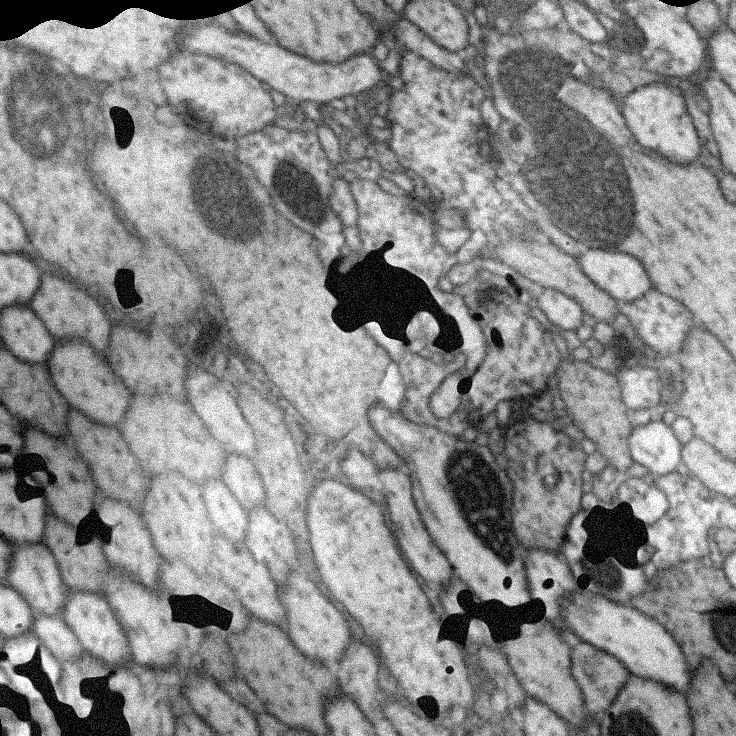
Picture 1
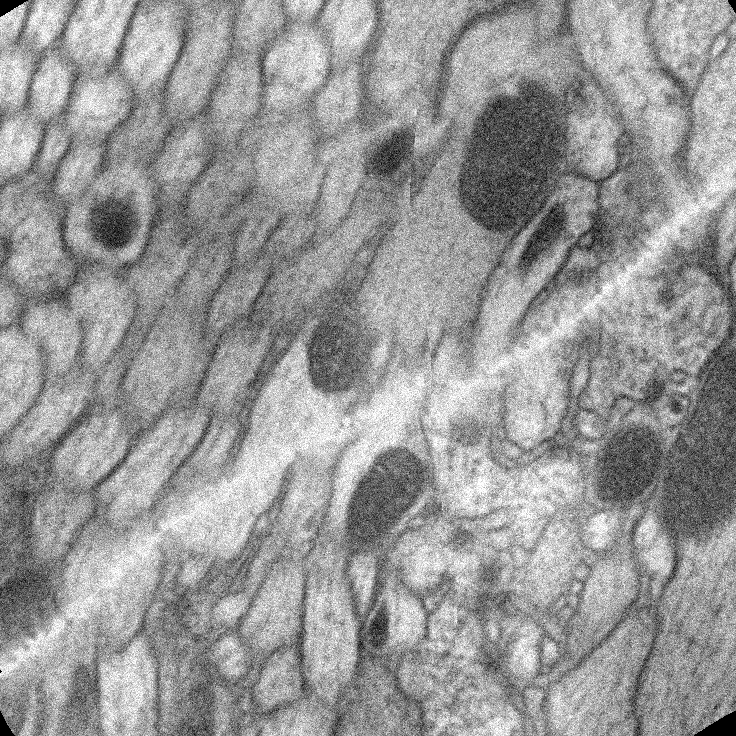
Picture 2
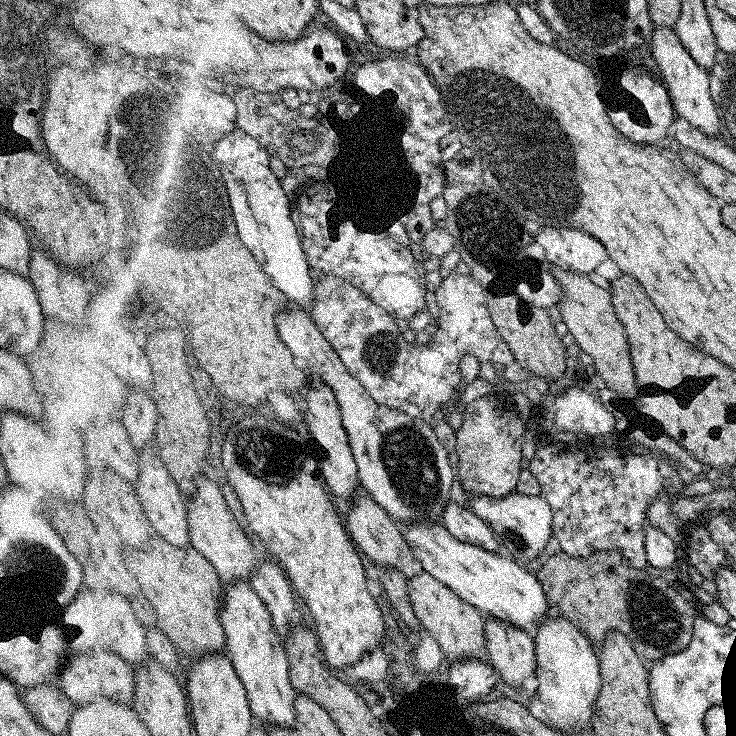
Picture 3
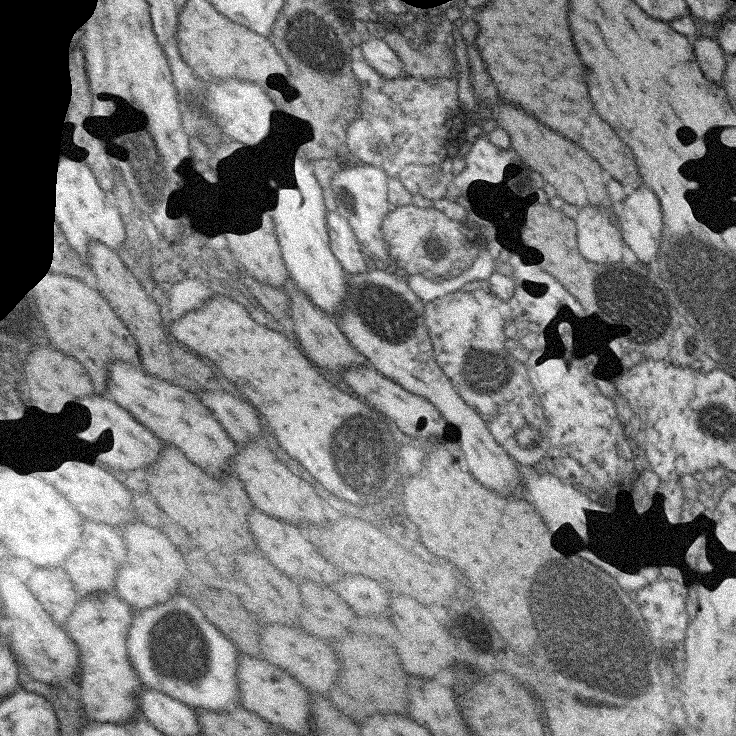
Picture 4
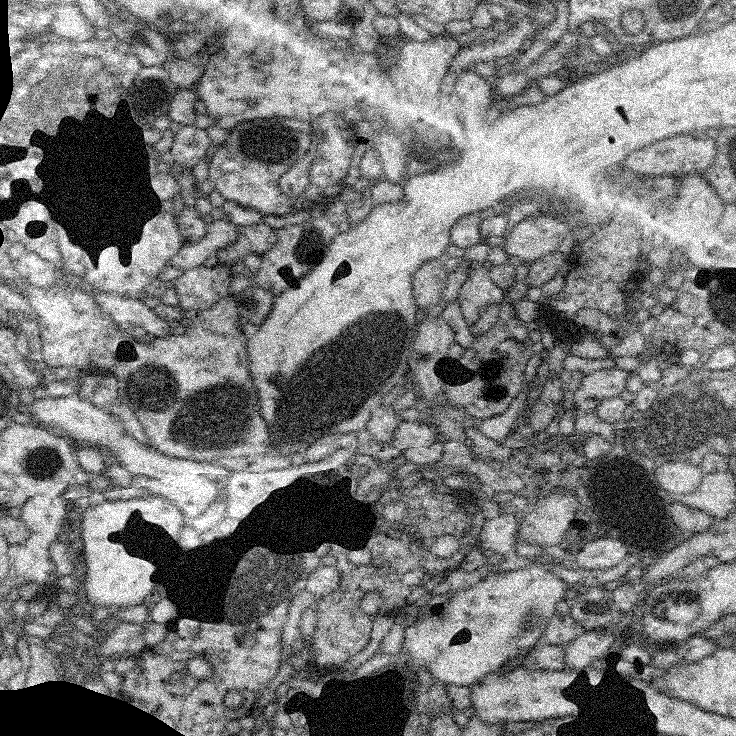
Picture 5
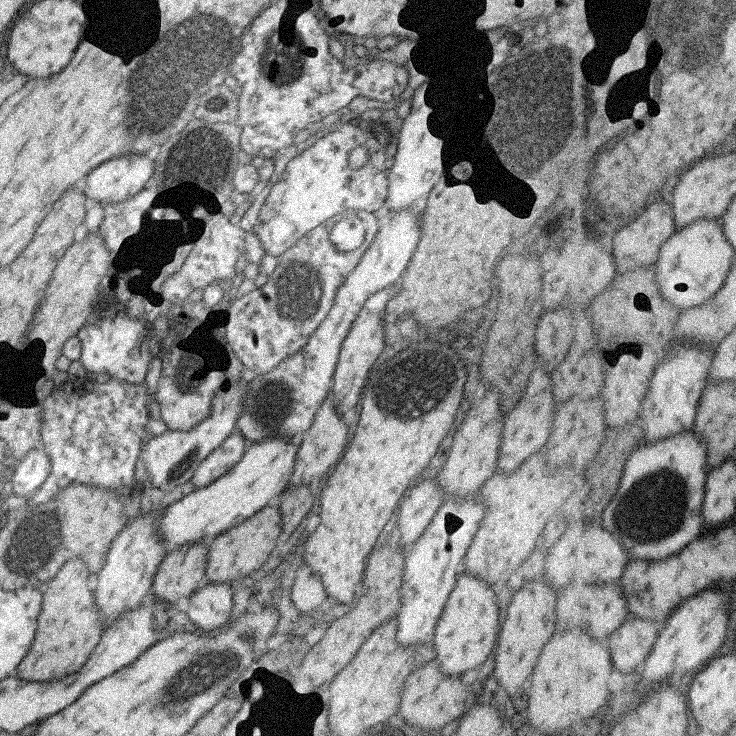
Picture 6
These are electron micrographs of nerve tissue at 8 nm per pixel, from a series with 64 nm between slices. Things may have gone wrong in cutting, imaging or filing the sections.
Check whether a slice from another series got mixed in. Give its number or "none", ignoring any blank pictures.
5

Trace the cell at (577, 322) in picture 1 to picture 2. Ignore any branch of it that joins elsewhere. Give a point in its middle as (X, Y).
(600, 533)

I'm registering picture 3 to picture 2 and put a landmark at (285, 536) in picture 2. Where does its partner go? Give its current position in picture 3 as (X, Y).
(397, 577)

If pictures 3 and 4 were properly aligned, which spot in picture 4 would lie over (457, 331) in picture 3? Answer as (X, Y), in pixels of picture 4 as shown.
(527, 305)

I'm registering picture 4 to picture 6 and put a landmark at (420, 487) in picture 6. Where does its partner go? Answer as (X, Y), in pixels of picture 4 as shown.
(266, 435)

